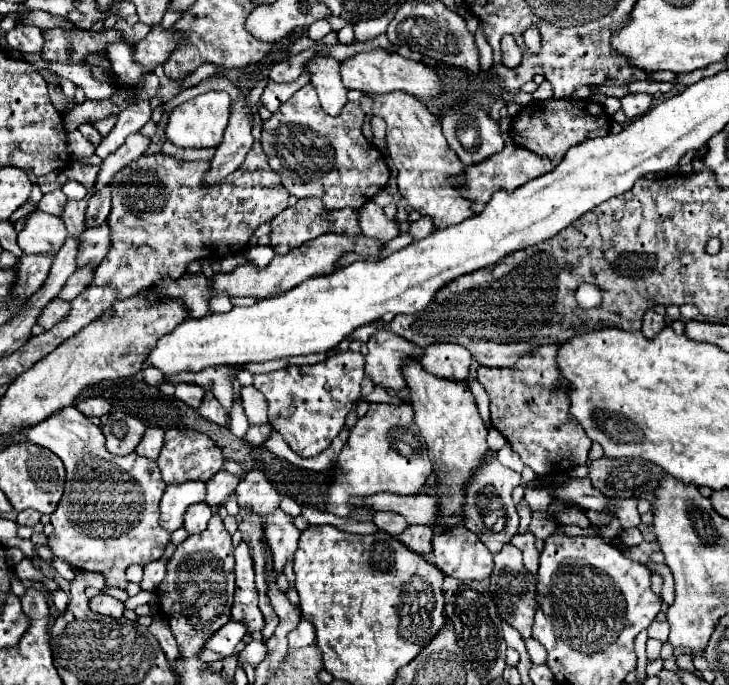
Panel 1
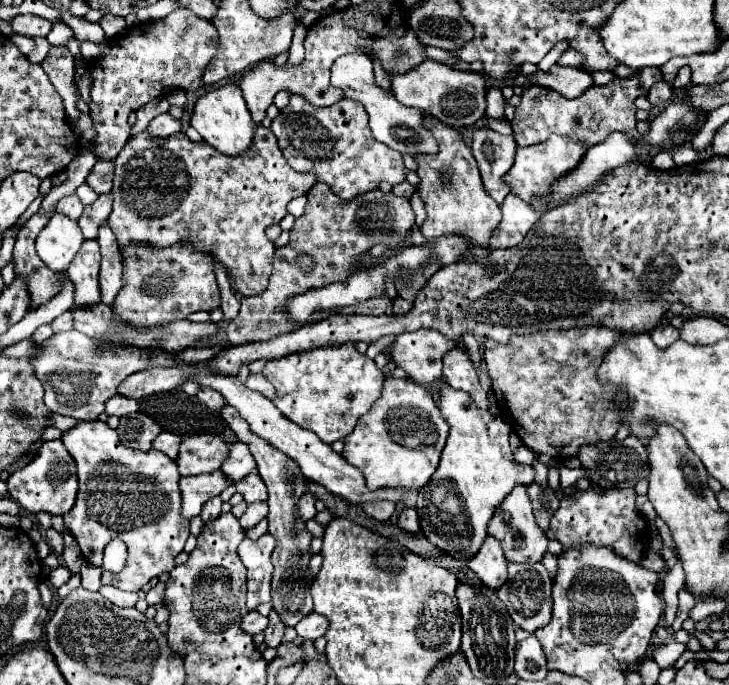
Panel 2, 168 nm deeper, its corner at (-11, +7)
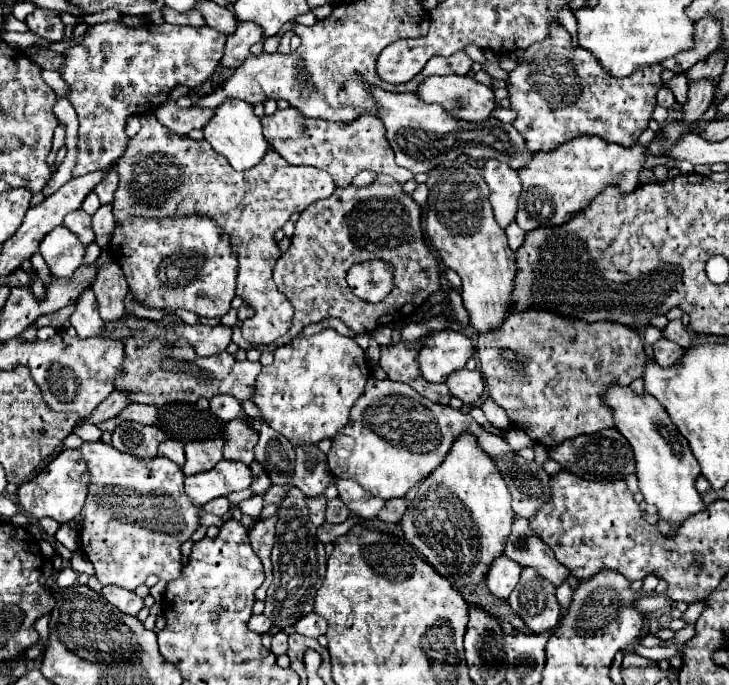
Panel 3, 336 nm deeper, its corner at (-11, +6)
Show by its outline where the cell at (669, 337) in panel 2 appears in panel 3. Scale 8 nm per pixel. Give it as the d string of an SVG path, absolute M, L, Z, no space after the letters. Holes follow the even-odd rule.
M660 338L660 340L652 346L654 360L656 360L662 368L674 366L676 362L680 362L680 358L682 358L682 354L684 354L684 352L686 352L686 348L678 346L676 342L666 340L666 338Z

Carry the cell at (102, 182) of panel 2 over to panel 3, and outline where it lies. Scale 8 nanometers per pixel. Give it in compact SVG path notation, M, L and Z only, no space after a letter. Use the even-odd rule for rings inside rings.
M112 170L112 172L108 172L108 176L96 186L96 194L98 194L98 198L100 198L100 202L102 204L112 204L112 200L114 200L114 192L116 192L116 186L118 186L118 174Z

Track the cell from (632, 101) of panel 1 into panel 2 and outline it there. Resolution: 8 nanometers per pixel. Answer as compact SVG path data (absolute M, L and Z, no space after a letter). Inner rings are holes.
M656 81L656 85L652 85L652 89L648 91L646 99L652 103L652 107L662 107L670 101L672 97L672 87L666 81Z

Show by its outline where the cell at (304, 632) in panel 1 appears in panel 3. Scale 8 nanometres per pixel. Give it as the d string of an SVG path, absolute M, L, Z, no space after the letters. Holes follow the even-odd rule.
M308 614L308 616L304 616L304 618L300 618L298 622L296 622L296 632L298 634L302 634L302 636L308 636L308 638L318 638L318 636L322 636L322 634L326 634L326 620L324 618L320 618L318 614Z

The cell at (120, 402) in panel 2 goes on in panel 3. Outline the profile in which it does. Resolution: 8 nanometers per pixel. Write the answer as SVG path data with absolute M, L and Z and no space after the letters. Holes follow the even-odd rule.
M130 404L118 414L118 418L130 420L130 422L140 422L144 426L154 426L154 424L158 424L158 408L146 406L146 404Z

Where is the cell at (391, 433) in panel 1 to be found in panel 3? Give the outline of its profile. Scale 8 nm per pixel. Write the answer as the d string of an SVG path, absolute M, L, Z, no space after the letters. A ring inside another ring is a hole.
M368 378L364 394L350 410L348 426L344 426L344 430L332 438L328 466L336 478L356 480L372 496L384 500L404 498L414 484L418 484L444 462L448 450L462 430L476 434L480 446L488 454L498 454L500 458L502 454L512 452L502 438L485 431L470 414L428 402L404 382L394 382L390 378ZM390 398L404 398L412 404L408 406L402 402L390 402Z

